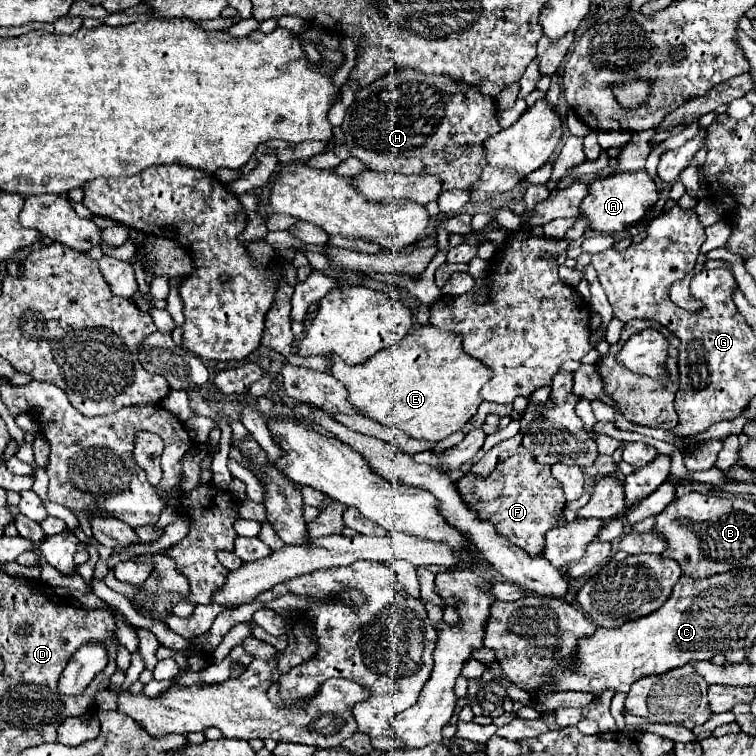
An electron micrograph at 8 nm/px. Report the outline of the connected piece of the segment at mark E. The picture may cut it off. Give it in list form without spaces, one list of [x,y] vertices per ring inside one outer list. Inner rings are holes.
[[[434,325],[414,327],[402,341],[358,365],[348,365],[334,353],[324,355],[324,359],[328,373],[346,387],[348,403],[364,417],[432,443],[462,429],[476,415],[482,403],[480,389],[490,379],[488,367],[462,351],[456,333],[440,331]]]

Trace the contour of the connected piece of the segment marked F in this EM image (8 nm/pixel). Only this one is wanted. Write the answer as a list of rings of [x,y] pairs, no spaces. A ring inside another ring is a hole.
[[[526,453],[498,461],[496,469],[488,477],[476,477],[470,471],[462,473],[456,481],[456,489],[464,505],[474,511],[478,519],[492,523],[502,537],[532,557],[544,551],[544,535],[548,529],[556,527],[558,515],[566,505],[562,485],[550,475],[550,467],[546,469]]]

